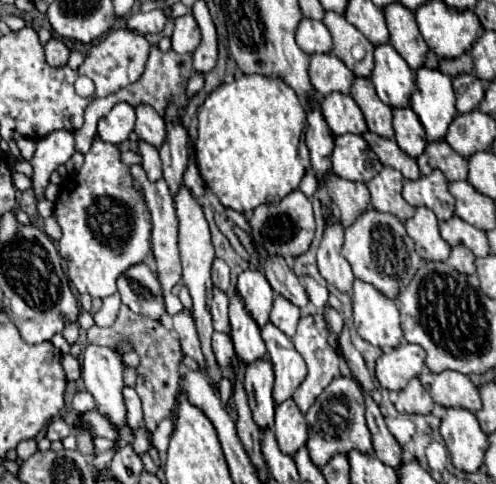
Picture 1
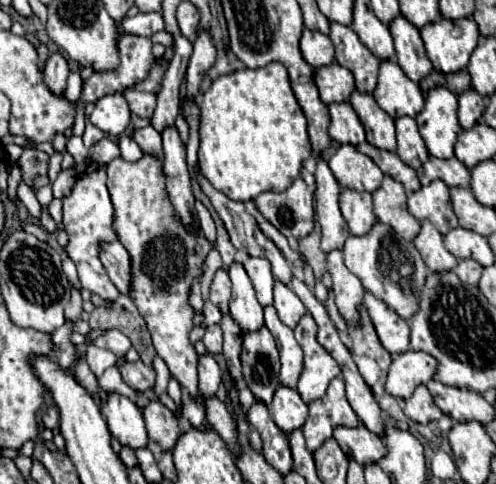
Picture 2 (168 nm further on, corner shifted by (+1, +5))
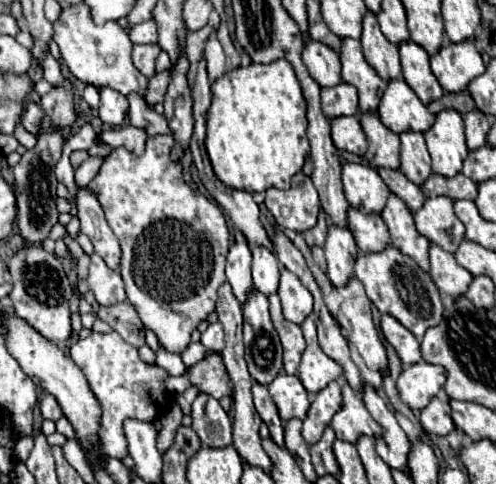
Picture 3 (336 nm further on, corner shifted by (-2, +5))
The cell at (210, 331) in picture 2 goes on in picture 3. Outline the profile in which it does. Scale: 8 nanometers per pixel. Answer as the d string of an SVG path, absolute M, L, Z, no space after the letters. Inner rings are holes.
M219 321L211 323L207 327L207 331L201 335L201 343L205 345L207 351L219 353L223 349L223 345L225 345L225 341L223 341L223 325Z

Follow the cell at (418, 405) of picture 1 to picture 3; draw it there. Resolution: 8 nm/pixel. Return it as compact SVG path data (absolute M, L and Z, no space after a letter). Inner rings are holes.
M433 397L429 405L421 409L419 421L427 433L435 433L435 435L447 435L449 431L455 429L453 419L449 415L449 407L437 397Z

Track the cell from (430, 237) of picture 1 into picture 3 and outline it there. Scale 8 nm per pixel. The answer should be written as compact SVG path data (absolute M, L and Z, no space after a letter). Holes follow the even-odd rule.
M431 243L429 261L431 261L429 275L433 277L433 281L441 293L455 299L467 291L467 285L471 283L473 275L465 267L461 267L451 253L447 253L441 247L435 247L435 243Z

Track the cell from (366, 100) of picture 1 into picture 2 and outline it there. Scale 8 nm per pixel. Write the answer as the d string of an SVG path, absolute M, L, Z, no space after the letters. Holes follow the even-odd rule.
M354 91L350 97L350 105L366 129L366 141L382 151L394 153L396 151L394 119L376 105L374 97Z

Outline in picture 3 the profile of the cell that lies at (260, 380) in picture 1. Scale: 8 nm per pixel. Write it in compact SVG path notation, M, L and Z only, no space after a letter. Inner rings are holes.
M253 291L249 301L243 305L243 339L245 339L245 361L249 365L249 375L261 383L269 385L277 375L283 373L283 349L279 343L279 335L269 317L269 301L259 291Z

